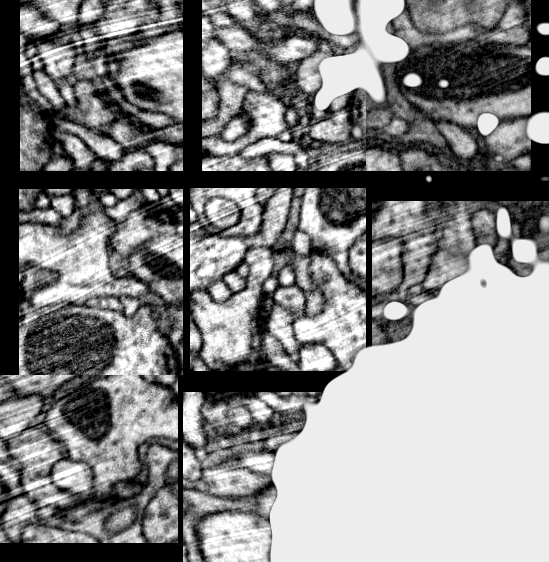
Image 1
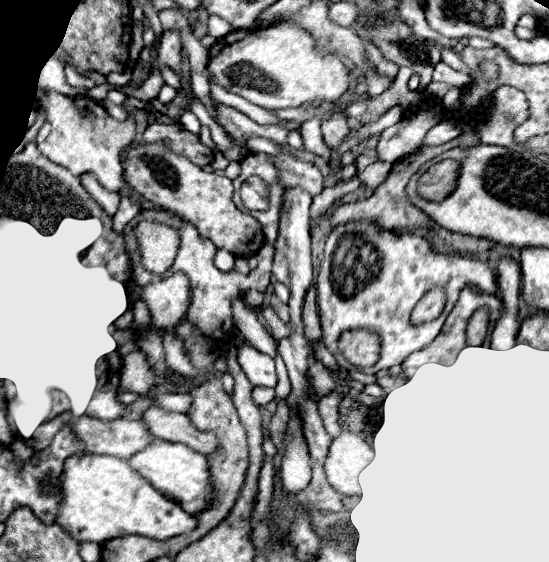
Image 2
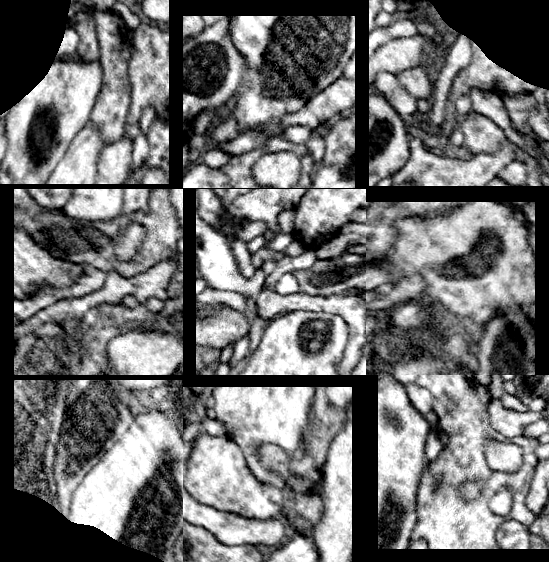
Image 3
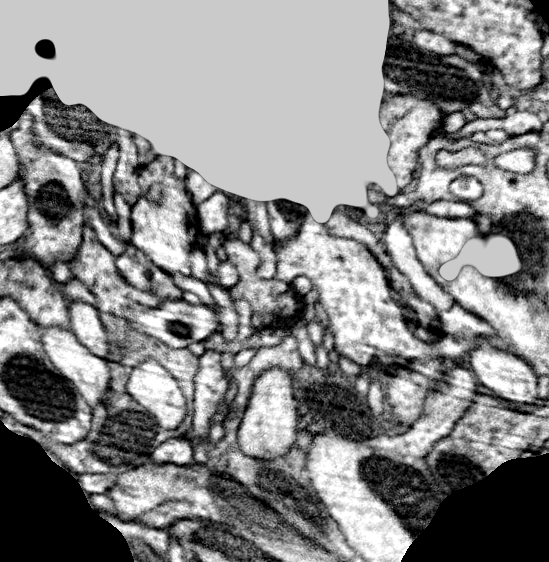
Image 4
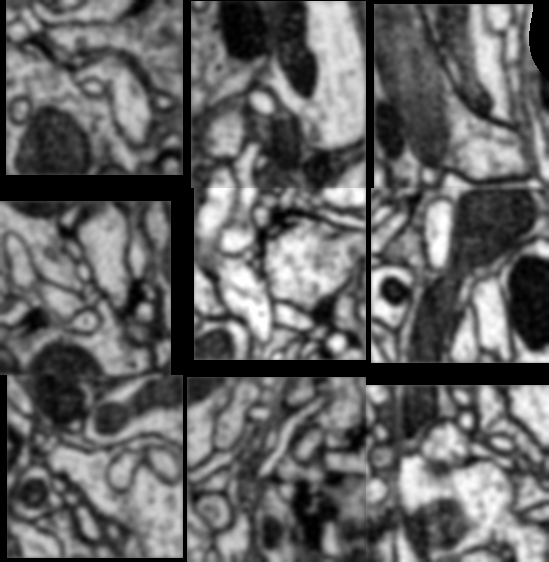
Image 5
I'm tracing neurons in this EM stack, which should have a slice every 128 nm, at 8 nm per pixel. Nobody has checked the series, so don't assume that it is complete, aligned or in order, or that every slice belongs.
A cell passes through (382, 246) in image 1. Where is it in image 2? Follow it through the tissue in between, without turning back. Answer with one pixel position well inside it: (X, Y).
(360, 349)

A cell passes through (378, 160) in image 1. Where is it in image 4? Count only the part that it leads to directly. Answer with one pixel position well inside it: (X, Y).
(367, 321)

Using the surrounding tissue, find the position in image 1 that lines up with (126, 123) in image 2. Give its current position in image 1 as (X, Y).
(84, 226)

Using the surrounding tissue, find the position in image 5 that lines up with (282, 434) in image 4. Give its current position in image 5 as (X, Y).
(359, 148)

